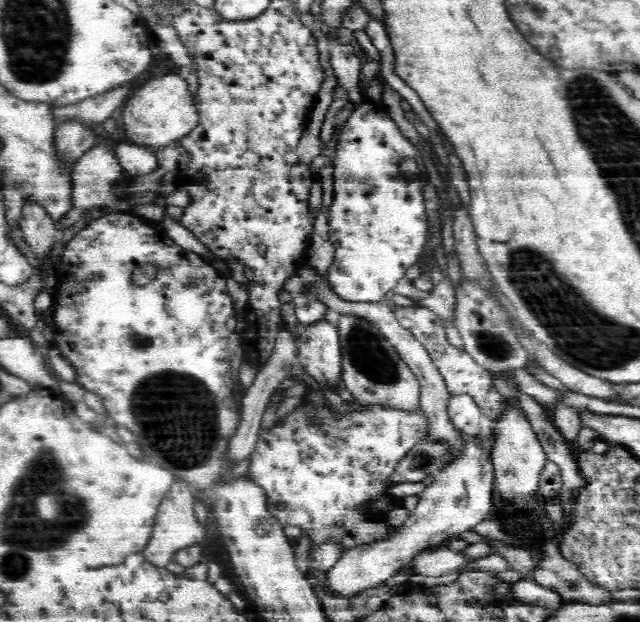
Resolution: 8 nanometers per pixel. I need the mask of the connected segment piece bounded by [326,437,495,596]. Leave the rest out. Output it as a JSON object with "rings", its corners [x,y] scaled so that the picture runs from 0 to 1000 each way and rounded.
{"rings":[[[766,703],[764,707],[741,704],[741,711],[731,711],[720,738],[678,764],[675,777],[653,796],[647,820],[639,823],[628,844],[619,847],[616,859],[538,886],[531,900],[509,921],[513,941],[522,950],[547,958],[569,945],[600,937],[663,884],[677,883],[694,867],[738,850],[741,842],[770,825],[767,815],[773,775],[772,754],[763,733],[766,717]]]}

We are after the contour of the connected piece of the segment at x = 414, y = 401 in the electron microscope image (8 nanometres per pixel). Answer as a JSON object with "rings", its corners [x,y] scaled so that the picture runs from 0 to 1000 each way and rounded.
{"rings":[[[539,503],[525,527],[534,568],[536,619],[553,643],[572,658],[606,658],[606,662],[638,664],[638,669],[655,664],[656,616],[592,524],[569,510]]]}

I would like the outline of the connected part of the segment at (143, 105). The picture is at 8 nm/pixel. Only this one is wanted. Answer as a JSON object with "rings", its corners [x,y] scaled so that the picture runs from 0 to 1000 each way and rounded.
{"rings":[[[277,119],[234,127],[216,140],[192,169],[188,185],[194,219],[208,233],[242,240],[281,227],[311,195],[308,169],[291,146],[291,130]]]}

